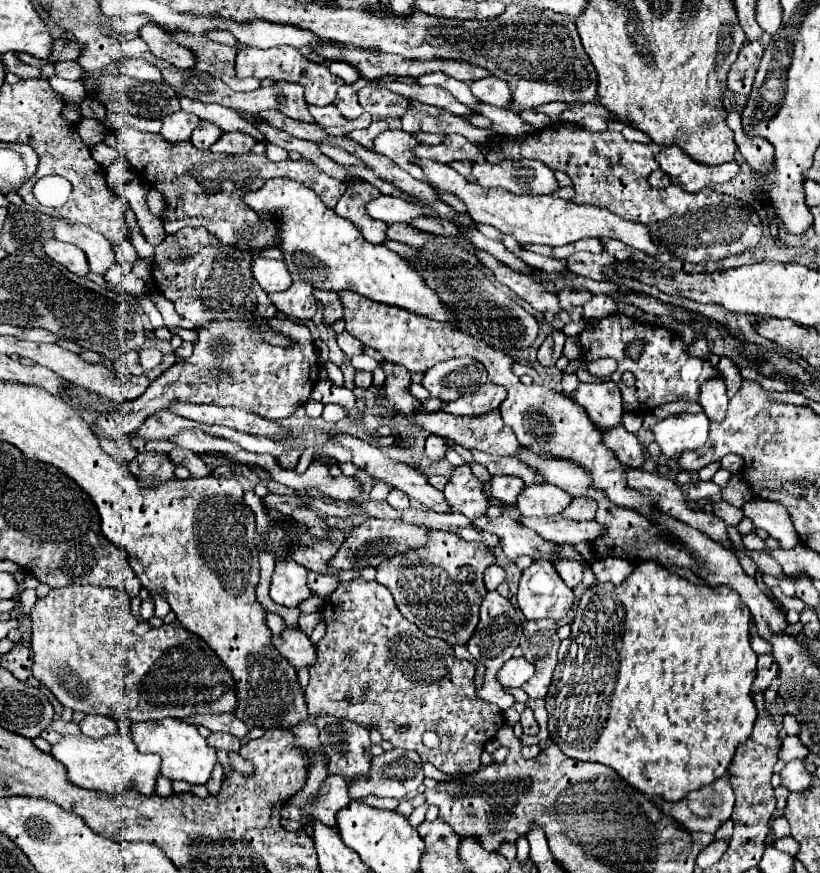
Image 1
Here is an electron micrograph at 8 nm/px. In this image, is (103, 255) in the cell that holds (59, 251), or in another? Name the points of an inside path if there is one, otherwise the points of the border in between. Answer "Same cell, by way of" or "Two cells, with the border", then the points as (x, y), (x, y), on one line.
Two cells, with the border (54, 237), (57, 240), (62, 240), (63, 242), (68, 242), (69, 244), (74, 244), (75, 246), (78, 246), (87, 257), (90, 271)

